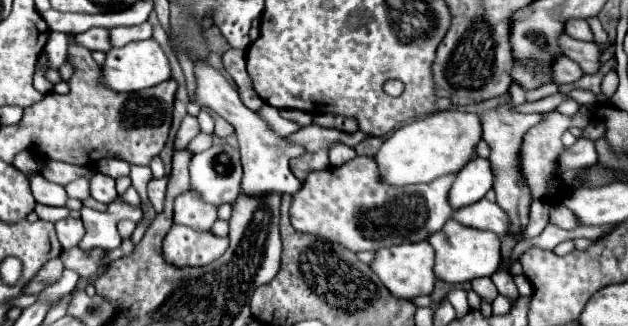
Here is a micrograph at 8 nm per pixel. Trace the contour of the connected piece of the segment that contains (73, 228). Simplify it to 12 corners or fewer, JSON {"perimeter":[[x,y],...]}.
{"perimeter":[[68,216],[56,222],[62,248],[78,246],[82,220]]}

